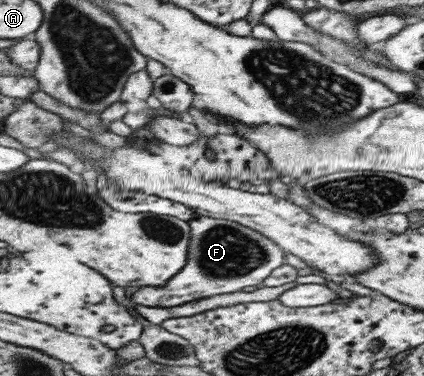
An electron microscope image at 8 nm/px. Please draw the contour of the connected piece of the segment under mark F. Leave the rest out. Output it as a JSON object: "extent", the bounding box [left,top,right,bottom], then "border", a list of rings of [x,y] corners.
{"extent":[131,216,285,307],"border":[[[199,216],[190,221],[190,226],[191,251],[186,266],[165,286],[138,288],[131,297],[135,304],[177,307],[214,295],[243,291],[245,287],[265,283],[275,269],[285,264],[285,253],[274,240],[243,224]]]}

